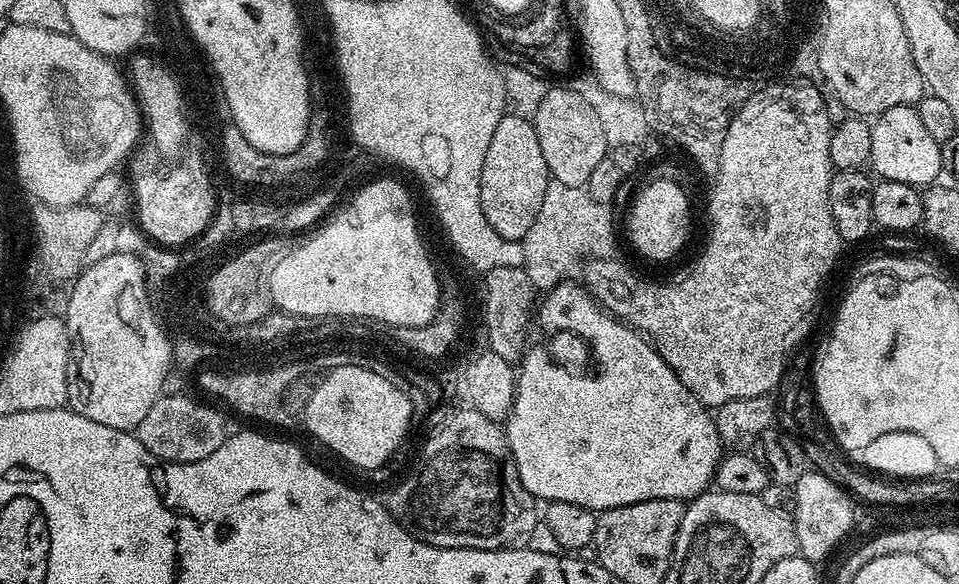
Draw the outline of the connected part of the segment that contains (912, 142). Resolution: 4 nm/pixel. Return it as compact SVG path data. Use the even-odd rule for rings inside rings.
M899 104L879 113L872 124L872 141L870 142L872 158L870 168L877 172L880 180L893 180L913 186L928 186L941 175L940 144L930 138L918 118L915 107L911 104Z

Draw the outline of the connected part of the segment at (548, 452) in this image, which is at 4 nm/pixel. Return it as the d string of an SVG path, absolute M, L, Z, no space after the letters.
M561 282L556 287L547 289L545 296L548 297L541 302L540 308L538 304L538 318L540 314L541 322L549 328L548 332L553 334L568 331L580 336L588 344L594 360L596 356L596 360L600 365L596 368L596 376L583 376L582 373L578 372L580 370L561 366L551 359L549 353L543 347L526 353L520 368L518 364L516 400L512 403L512 411L508 414L506 435L512 456L516 460L516 469L520 475L522 486L526 486L526 490L530 495L539 498L541 501L565 500L566 502L581 504L583 508L593 510L603 510L614 506L622 506L623 504L642 502L643 500L683 500L688 502L699 496L713 483L716 467L719 466L722 459L720 435L716 432L716 426L709 409L701 404L695 396L688 393L686 386L682 386L682 382L674 374L674 370L670 370L668 363L656 353L655 348L641 333L625 324L623 320L618 320L615 316L602 310L582 283L567 284L567 282Z

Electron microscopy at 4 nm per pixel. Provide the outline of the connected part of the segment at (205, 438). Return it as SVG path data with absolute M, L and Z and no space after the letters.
M161 395L154 406L146 410L146 418L142 418L140 425L134 429L136 439L142 442L142 446L146 446L150 455L157 456L166 464L198 462L214 454L214 450L218 450L226 438L223 418L210 405L199 404L188 395Z

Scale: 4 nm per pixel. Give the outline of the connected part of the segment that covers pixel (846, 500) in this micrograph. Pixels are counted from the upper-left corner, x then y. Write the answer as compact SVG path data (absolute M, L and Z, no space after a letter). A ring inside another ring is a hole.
M808 470L796 483L796 506L794 523L798 538L798 552L805 560L821 562L840 544L840 539L852 528L856 512L852 509L852 500L835 484L831 475L817 470Z

